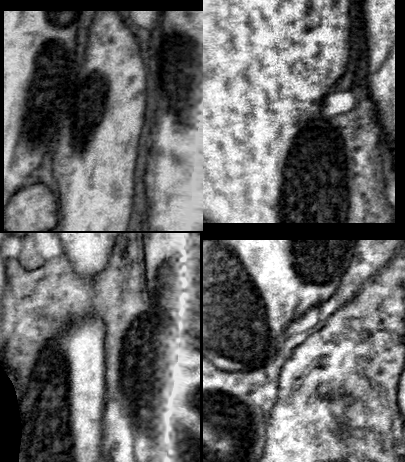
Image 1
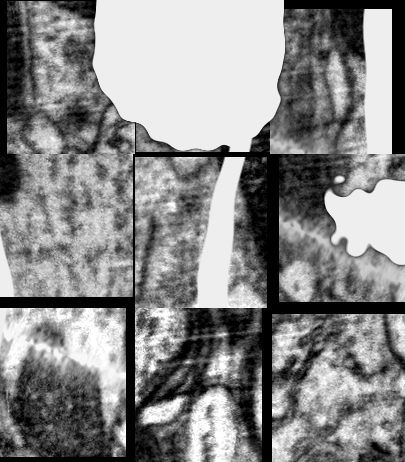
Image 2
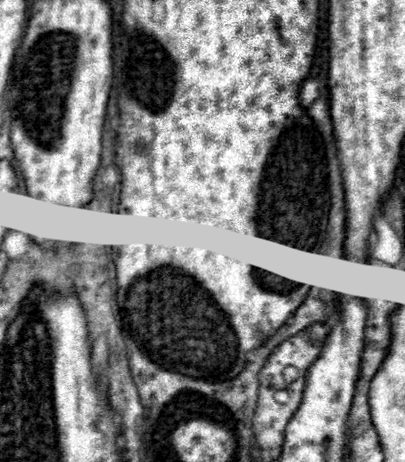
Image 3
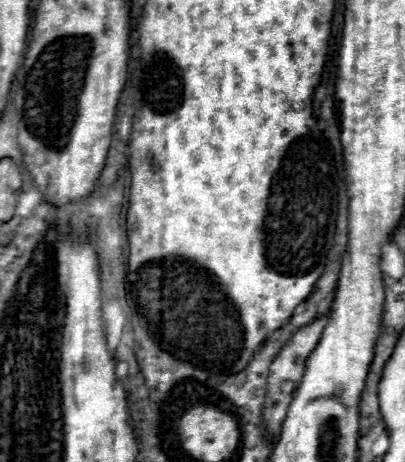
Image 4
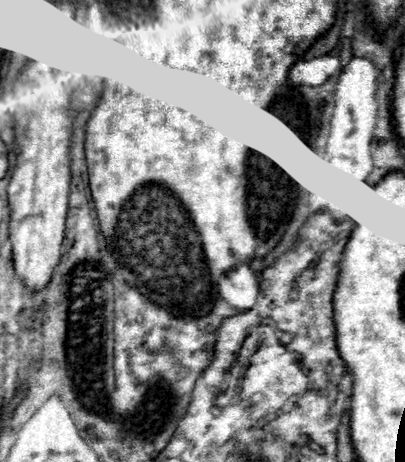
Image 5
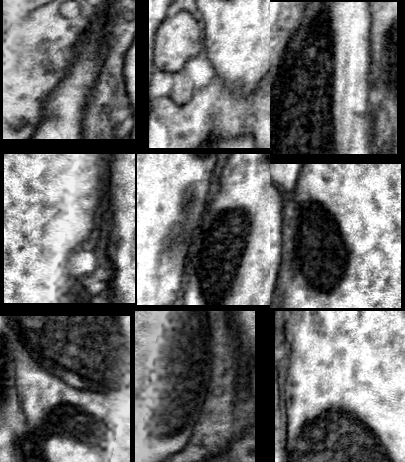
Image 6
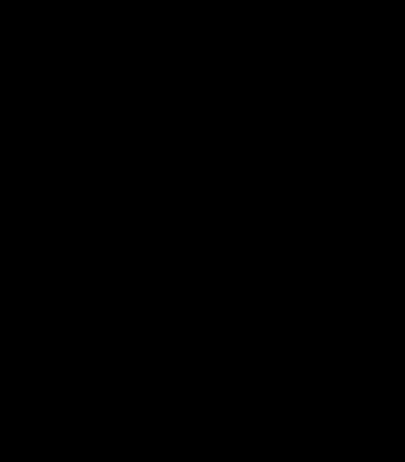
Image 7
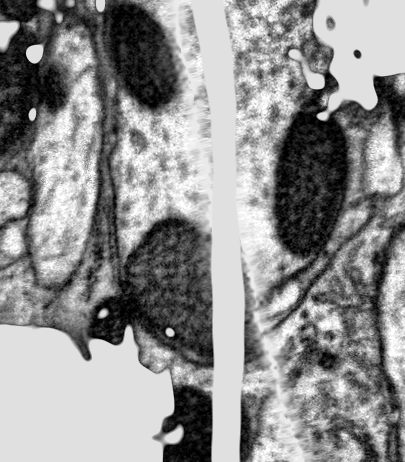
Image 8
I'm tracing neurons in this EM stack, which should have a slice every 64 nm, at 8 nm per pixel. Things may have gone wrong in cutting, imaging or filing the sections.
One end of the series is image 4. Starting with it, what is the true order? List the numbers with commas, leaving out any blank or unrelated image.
4, 3, 6, 1, 8, 5, 2

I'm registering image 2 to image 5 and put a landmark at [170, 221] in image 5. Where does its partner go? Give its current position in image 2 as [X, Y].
[69, 381]

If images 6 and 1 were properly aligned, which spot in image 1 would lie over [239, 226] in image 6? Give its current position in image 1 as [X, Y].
[101, 85]

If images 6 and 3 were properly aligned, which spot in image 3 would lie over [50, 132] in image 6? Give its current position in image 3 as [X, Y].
[302, 457]

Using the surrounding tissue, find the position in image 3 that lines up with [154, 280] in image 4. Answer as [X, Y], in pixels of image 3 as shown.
[144, 303]

